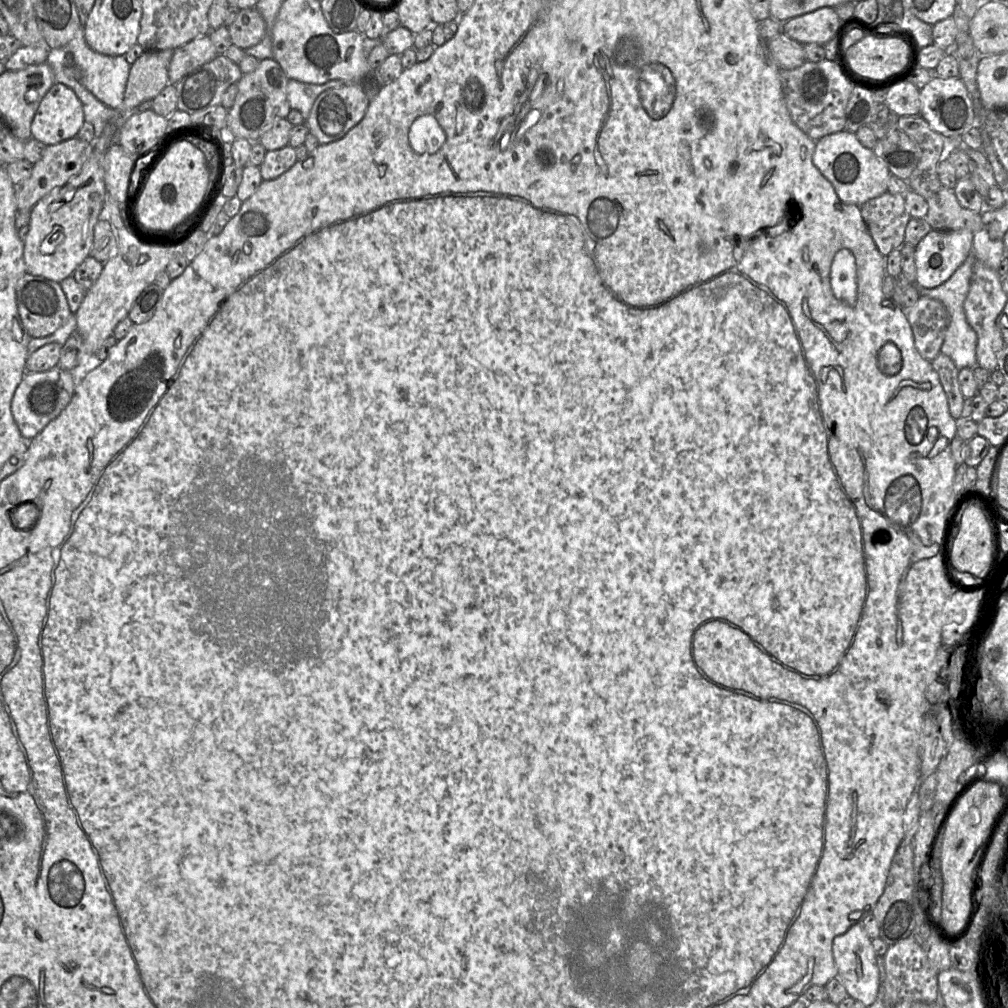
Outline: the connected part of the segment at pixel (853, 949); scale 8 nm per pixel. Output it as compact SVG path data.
M856 923L845 933L836 936L832 946L837 977L846 988L848 995L866 1006L873 1004L880 988L880 975L872 941L862 924Z

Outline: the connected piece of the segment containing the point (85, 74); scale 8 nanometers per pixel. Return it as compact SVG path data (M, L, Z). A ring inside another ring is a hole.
M84 29L82 36L76 36L66 46L49 50L48 64L60 62L65 66L74 66L68 65L67 53L73 54L75 65L82 72L82 84L103 104L114 110L119 109L123 103L131 68L125 56L106 56L93 51L86 43Z

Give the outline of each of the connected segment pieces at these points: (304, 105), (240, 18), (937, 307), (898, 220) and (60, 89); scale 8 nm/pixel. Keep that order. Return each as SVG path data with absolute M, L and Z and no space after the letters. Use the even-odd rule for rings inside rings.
M289 80L287 84L287 99L291 109L298 110L304 120L308 118L310 110L314 104L316 98L328 89L332 89L335 87L341 87L344 84L351 84L351 83L344 83L342 80L330 80L324 84L310 84L310 83L303 83L296 80Z
M256 8L241 10L227 29L232 44L242 50L260 43L267 33L266 23Z
M920 295L912 307L904 310L913 331L917 350L923 358L932 361L941 353L950 323L946 307L938 300Z
M885 192L860 205L860 213L884 257L905 243L905 230L911 216L906 209L904 195Z
M55 83L34 115L31 136L45 145L55 145L76 137L84 123L83 106L75 92Z

